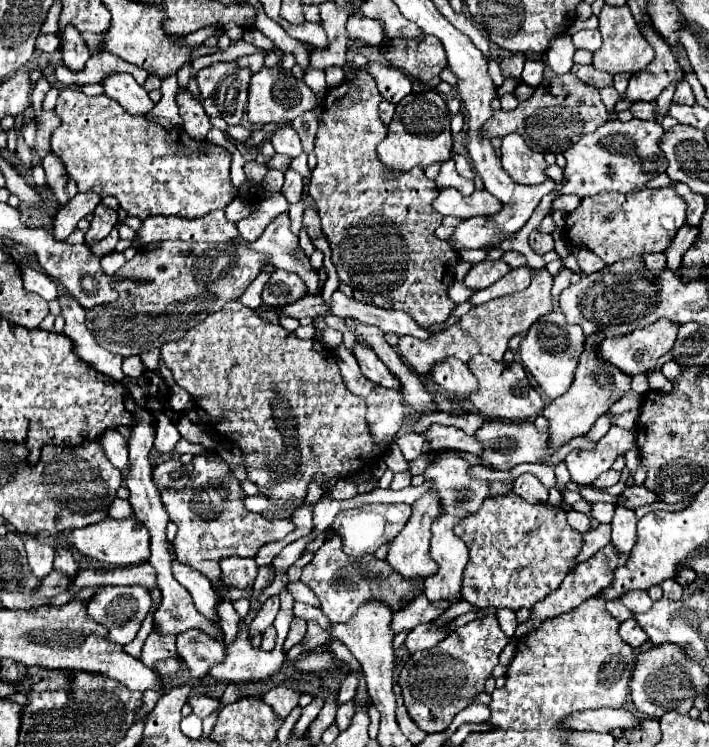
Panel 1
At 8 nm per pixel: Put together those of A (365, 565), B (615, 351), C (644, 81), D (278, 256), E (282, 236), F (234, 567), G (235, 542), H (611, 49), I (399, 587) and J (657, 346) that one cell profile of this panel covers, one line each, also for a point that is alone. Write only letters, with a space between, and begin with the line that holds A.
A I
B J
C
D E
F
G
H

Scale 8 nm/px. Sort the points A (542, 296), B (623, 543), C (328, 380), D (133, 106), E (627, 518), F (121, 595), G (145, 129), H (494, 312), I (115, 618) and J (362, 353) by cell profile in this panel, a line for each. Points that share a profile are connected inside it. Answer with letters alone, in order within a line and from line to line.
A H
B E
C
D
F I
G
J

